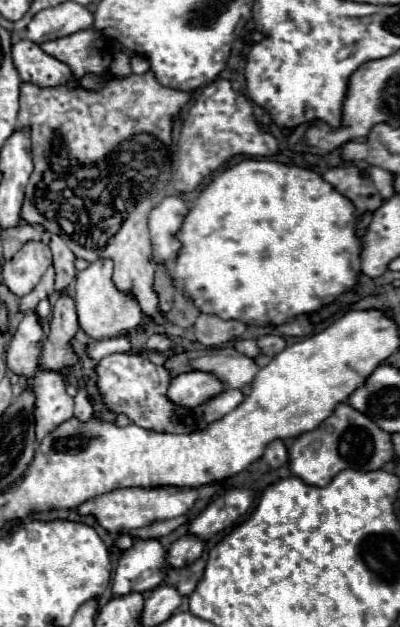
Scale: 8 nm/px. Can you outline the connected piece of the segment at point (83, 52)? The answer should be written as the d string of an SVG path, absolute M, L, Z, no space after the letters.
M81 30L65 38L49 40L41 44L41 50L61 62L65 62L75 76L89 72L105 74L111 64L111 54L105 52L105 38L97 30Z

